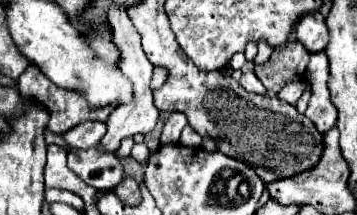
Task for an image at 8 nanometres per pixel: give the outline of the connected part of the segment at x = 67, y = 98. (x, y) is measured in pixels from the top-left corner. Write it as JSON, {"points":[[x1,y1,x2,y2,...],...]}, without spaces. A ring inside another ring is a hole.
{"points":[[30,65,18,79,18,91,20,91,20,97,26,99,26,101,32,101,32,103,38,103,38,105,44,105,50,113,50,119,48,119,48,129,52,133,58,133,58,135,64,135,66,131,70,131,74,125,78,123,84,123,84,121,100,121,100,123,106,123,108,115,112,113,114,107,102,107,102,109,96,109,96,111,90,111,84,97,78,95,78,93,68,93,56,85,52,85,52,81,48,81,48,77,44,77,44,73,40,73,40,69,36,69,36,65]]}

